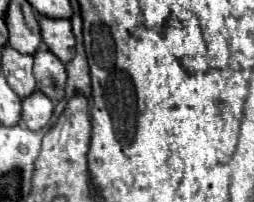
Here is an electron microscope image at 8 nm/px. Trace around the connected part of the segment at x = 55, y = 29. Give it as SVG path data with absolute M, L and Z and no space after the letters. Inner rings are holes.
M37 16L41 26L43 44L51 50L63 64L71 62L75 56L75 38L69 20L51 20L45 16Z

